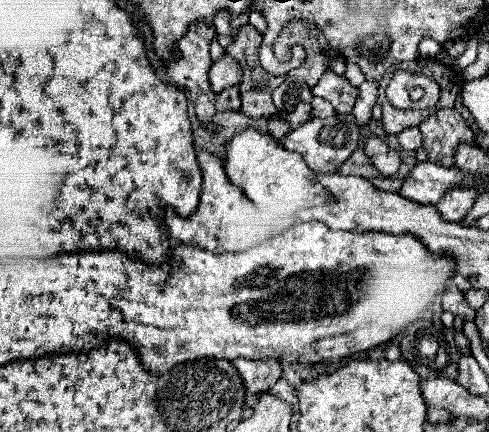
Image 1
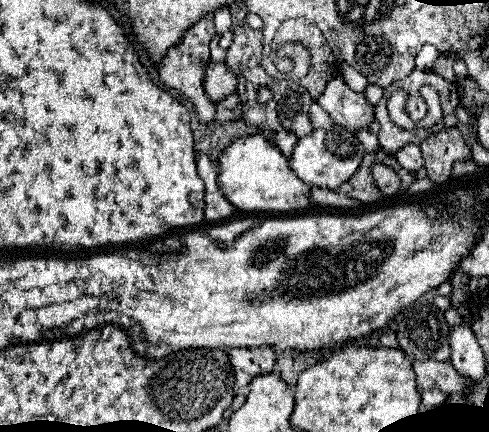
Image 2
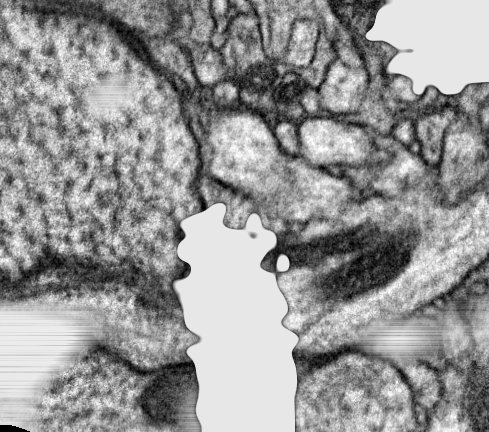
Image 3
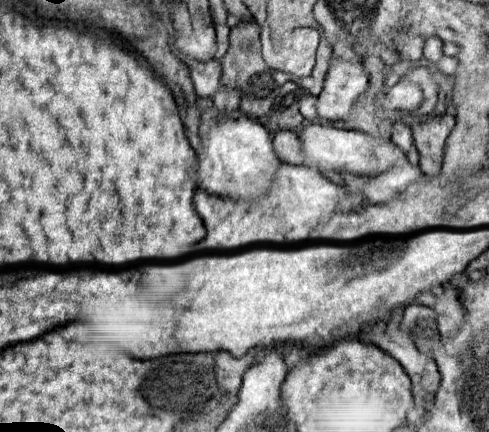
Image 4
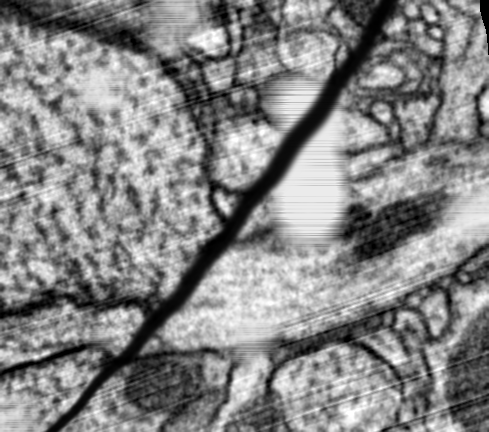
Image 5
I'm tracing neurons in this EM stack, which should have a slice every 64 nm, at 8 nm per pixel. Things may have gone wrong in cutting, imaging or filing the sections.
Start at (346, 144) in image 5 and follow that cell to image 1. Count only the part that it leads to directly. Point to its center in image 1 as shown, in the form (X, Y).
(326, 145)

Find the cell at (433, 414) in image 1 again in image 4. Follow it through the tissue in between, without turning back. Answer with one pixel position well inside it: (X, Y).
(430, 379)

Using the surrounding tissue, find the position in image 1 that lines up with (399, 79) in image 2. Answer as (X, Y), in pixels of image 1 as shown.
(398, 66)

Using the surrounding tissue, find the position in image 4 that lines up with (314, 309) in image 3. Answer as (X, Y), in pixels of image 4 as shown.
(314, 295)

